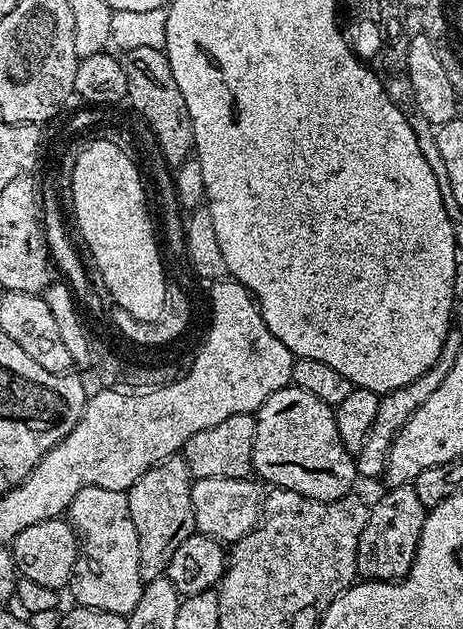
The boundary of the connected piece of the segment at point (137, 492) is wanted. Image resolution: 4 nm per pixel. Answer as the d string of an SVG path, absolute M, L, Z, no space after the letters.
M175 455L165 457L163 461L144 471L144 475L140 475L140 479L136 479L134 486L126 493L128 511L132 515L132 523L136 526L136 539L140 539L140 579L143 583L163 576L176 547L180 547L184 539L194 536L196 532L190 495L191 484L190 468L186 466L184 458Z

